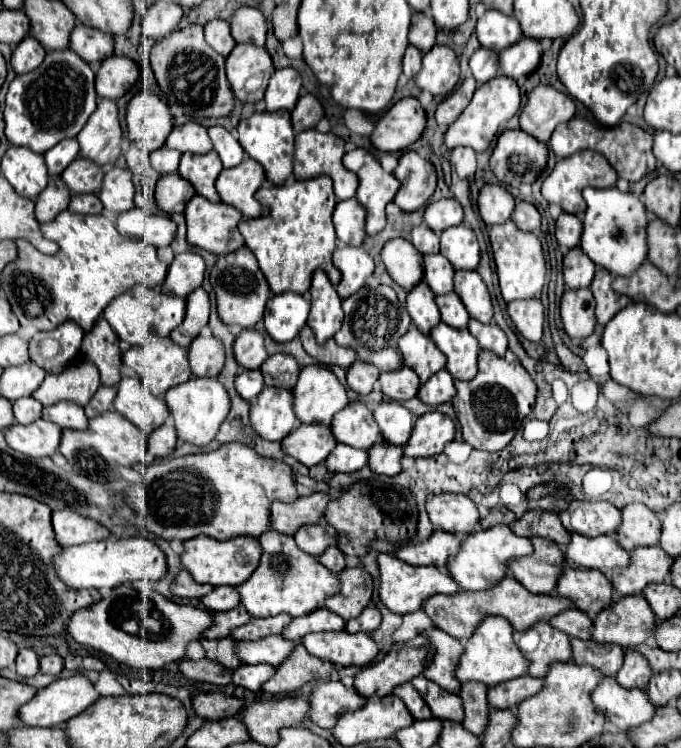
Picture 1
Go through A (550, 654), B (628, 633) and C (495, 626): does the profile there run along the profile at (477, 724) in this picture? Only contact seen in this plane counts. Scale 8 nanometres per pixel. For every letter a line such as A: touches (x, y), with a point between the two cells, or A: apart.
A: apart
B: apart
C: touches (475, 681)

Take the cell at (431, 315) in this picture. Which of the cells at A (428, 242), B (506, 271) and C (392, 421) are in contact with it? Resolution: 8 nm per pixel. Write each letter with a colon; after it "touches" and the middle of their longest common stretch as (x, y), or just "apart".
A: apart
B: apart
C: apart

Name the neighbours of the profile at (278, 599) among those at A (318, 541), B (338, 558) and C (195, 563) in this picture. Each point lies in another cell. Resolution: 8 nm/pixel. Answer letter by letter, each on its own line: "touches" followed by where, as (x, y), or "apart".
A: touches (303, 549)
B: touches (326, 566)
C: touches (256, 566)

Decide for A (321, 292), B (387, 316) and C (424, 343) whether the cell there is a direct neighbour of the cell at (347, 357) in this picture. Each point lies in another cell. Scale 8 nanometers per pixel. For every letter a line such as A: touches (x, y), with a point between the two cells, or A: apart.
A: touches (315, 337)
B: touches (346, 347)
C: apart

